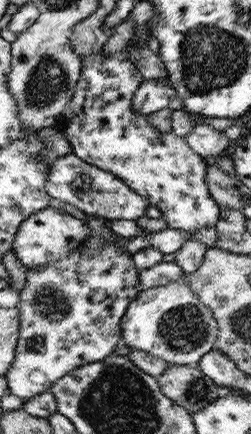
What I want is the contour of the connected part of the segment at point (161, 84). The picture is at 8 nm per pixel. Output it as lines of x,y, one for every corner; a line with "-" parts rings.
161,79
144,80
140,84
136,96
133,97
133,112
147,116
165,108
171,108
174,112
182,110
187,113
183,101
167,81

